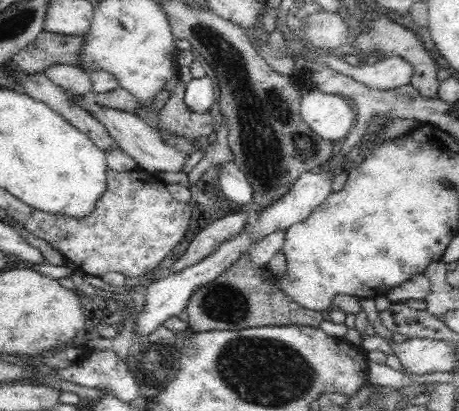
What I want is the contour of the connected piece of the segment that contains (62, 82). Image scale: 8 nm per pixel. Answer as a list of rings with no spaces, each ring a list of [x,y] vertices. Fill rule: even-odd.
[[[52,65],[44,73],[70,96],[83,96],[92,90],[89,74],[76,65]]]

